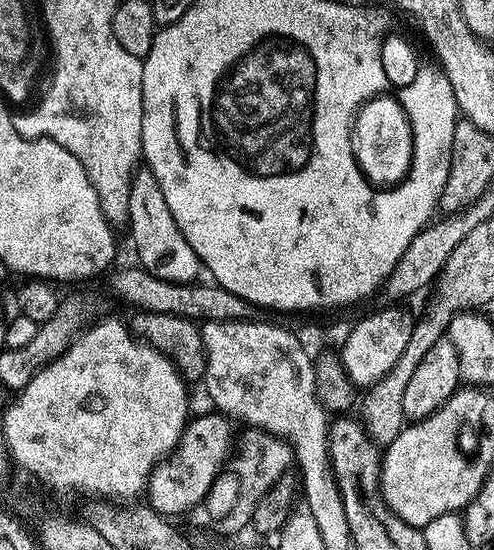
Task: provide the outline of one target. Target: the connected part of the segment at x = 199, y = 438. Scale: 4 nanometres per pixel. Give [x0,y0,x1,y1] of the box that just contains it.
[146,413,233,517]

